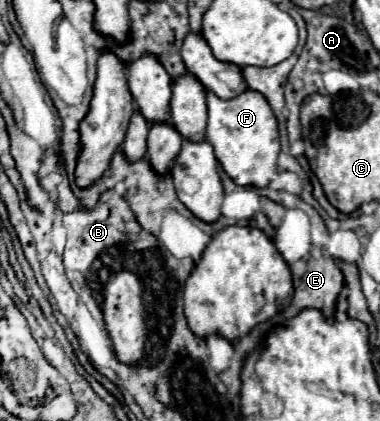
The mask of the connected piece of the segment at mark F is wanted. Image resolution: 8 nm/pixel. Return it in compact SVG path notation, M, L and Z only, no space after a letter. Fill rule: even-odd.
M245 90L243 94L221 100L215 94L207 94L207 142L215 150L215 158L223 166L225 174L239 186L265 188L277 174L279 156L279 132L273 110L257 92Z

